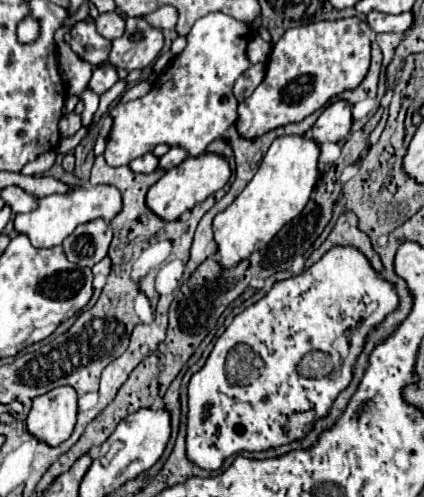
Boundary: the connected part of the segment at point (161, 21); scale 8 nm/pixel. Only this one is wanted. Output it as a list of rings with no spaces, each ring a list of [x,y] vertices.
[[[162,6],[150,14],[144,16],[144,20],[158,28],[158,30],[164,30],[164,28],[174,28],[176,22],[178,22],[178,14],[176,14],[176,8],[174,6]]]

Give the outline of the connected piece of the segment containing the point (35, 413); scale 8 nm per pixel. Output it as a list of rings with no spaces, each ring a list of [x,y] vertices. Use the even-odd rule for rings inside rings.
[[[70,386],[56,388],[34,398],[26,418],[28,432],[48,446],[60,446],[70,438],[76,424],[76,390]]]

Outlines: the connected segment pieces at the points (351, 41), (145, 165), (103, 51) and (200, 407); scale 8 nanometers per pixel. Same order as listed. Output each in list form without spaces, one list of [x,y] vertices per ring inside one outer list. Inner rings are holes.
[[[358,18],[324,20],[286,30],[272,48],[262,84],[238,104],[238,134],[256,140],[274,128],[302,122],[330,98],[358,88],[370,68],[370,32],[370,26]]]
[[[144,154],[144,156],[136,158],[136,160],[132,160],[128,166],[130,166],[130,170],[132,170],[134,174],[150,174],[150,172],[156,170],[158,158],[156,158],[154,154]]]
[[[76,22],[70,34],[72,34],[70,48],[78,54],[78,58],[82,58],[92,66],[108,60],[110,42],[96,32],[94,22]]]
[[[332,246],[300,276],[276,282],[264,298],[234,316],[232,324],[216,340],[202,370],[190,378],[188,460],[212,472],[236,452],[264,452],[296,440],[284,436],[282,418],[298,408],[316,408],[320,418],[328,416],[332,402],[352,380],[356,358],[362,354],[368,334],[380,326],[398,304],[400,296],[394,284],[382,278],[370,260],[354,246]],[[338,340],[346,340],[346,354],[338,350]],[[228,382],[252,384],[230,386]],[[206,406],[210,406],[208,416],[204,416]]]

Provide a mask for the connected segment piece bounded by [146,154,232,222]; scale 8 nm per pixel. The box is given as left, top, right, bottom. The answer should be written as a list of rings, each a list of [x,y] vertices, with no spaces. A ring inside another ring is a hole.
[[[202,154],[202,156],[188,156],[180,166],[166,170],[164,176],[148,190],[146,206],[164,222],[178,220],[186,210],[192,210],[198,202],[206,200],[210,194],[218,192],[230,180],[230,166],[218,154]]]

